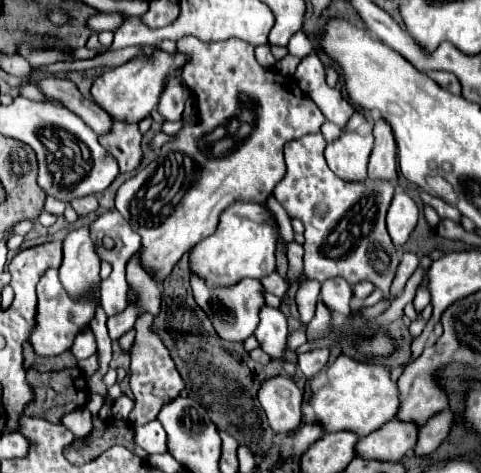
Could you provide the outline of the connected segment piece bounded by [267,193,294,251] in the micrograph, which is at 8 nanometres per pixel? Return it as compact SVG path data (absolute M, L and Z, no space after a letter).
M272 193L267 199L267 205L276 217L280 233L283 237L283 244L285 245L285 250L287 251L287 245L289 244L289 241L294 240L294 232L291 225L291 219L283 206L275 199Z

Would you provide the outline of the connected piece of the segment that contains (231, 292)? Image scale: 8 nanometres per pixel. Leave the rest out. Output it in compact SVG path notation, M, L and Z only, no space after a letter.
M191 275L191 289L195 295L197 305L207 313L211 319L217 335L225 341L245 341L253 335L259 323L259 309L263 307L263 285L257 279L243 279L229 289L209 289L203 279Z

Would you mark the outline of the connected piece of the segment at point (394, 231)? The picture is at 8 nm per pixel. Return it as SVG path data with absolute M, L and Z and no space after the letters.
M395 191L391 207L387 211L387 229L397 247L409 239L411 231L417 225L417 217L419 217L417 203L405 191Z

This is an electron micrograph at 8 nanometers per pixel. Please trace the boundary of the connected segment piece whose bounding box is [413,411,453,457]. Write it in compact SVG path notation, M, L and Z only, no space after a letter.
M449 411L433 415L417 433L417 445L413 449L413 455L423 457L423 455L433 453L439 447L439 443L447 437L449 427L451 427L451 419L453 419L453 415Z

